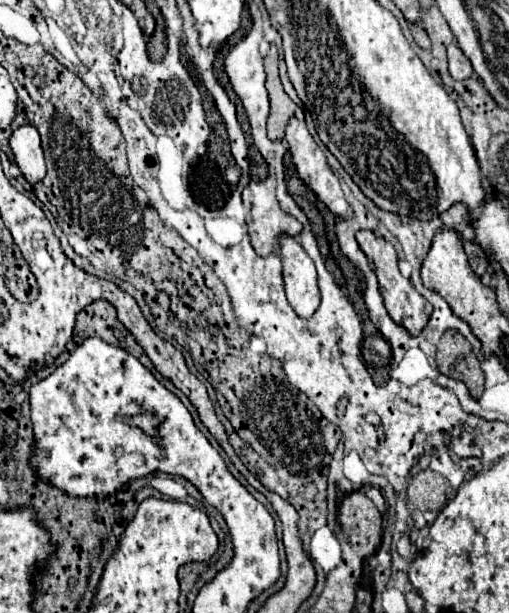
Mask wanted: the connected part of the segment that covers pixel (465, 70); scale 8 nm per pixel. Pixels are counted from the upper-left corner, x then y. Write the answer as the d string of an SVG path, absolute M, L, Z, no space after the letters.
M451 44L447 48L447 58L449 58L449 72L455 80L465 80L471 78L473 74L473 66L471 62L467 62L467 56L459 50L457 44Z

